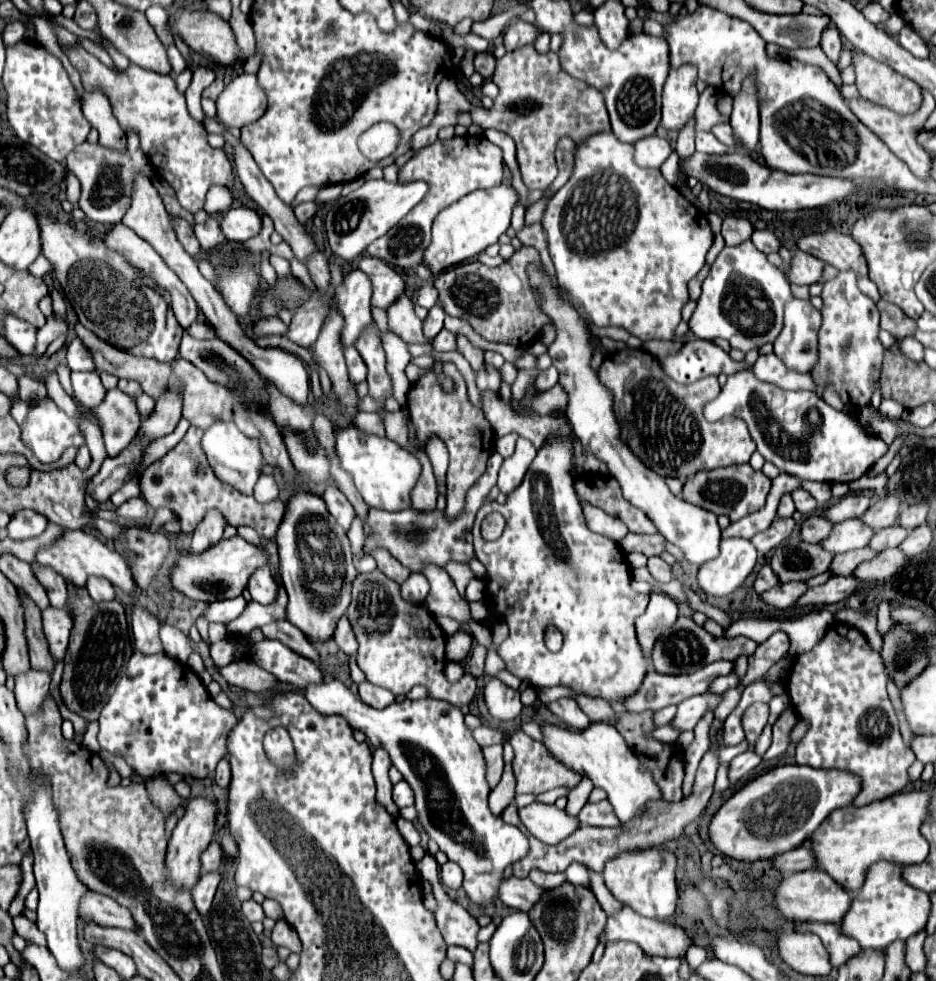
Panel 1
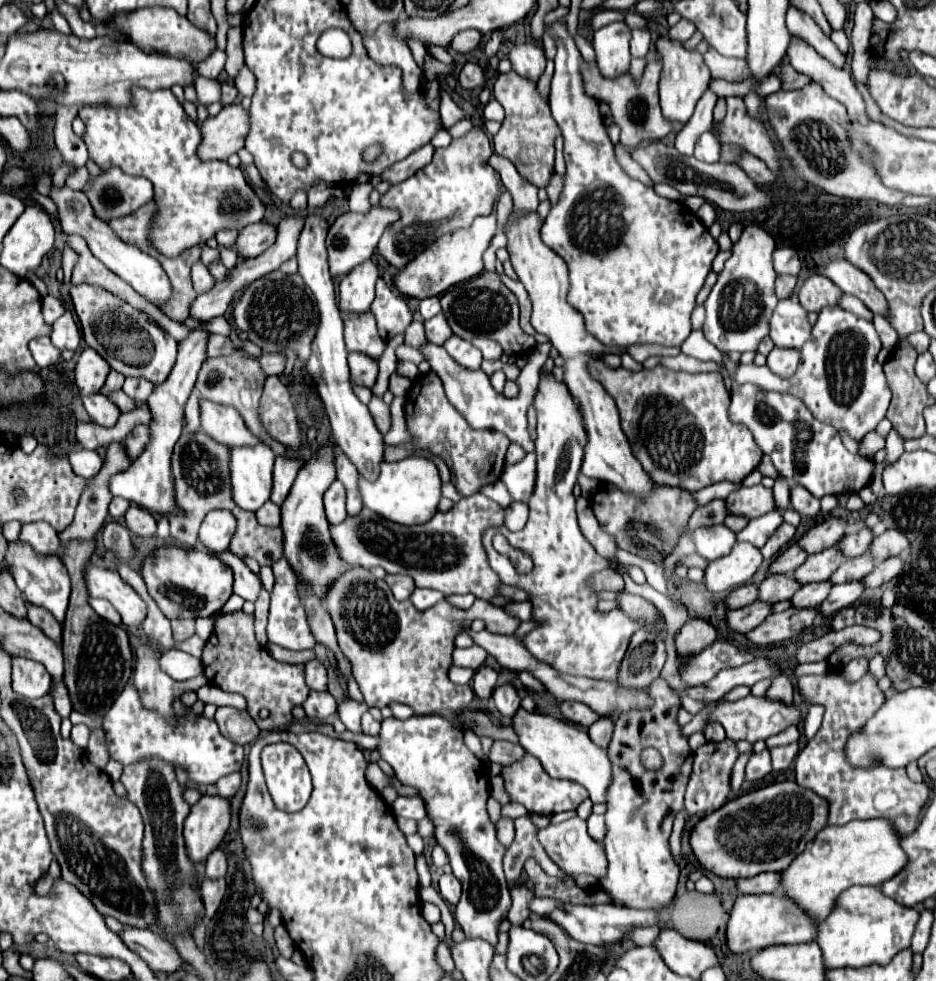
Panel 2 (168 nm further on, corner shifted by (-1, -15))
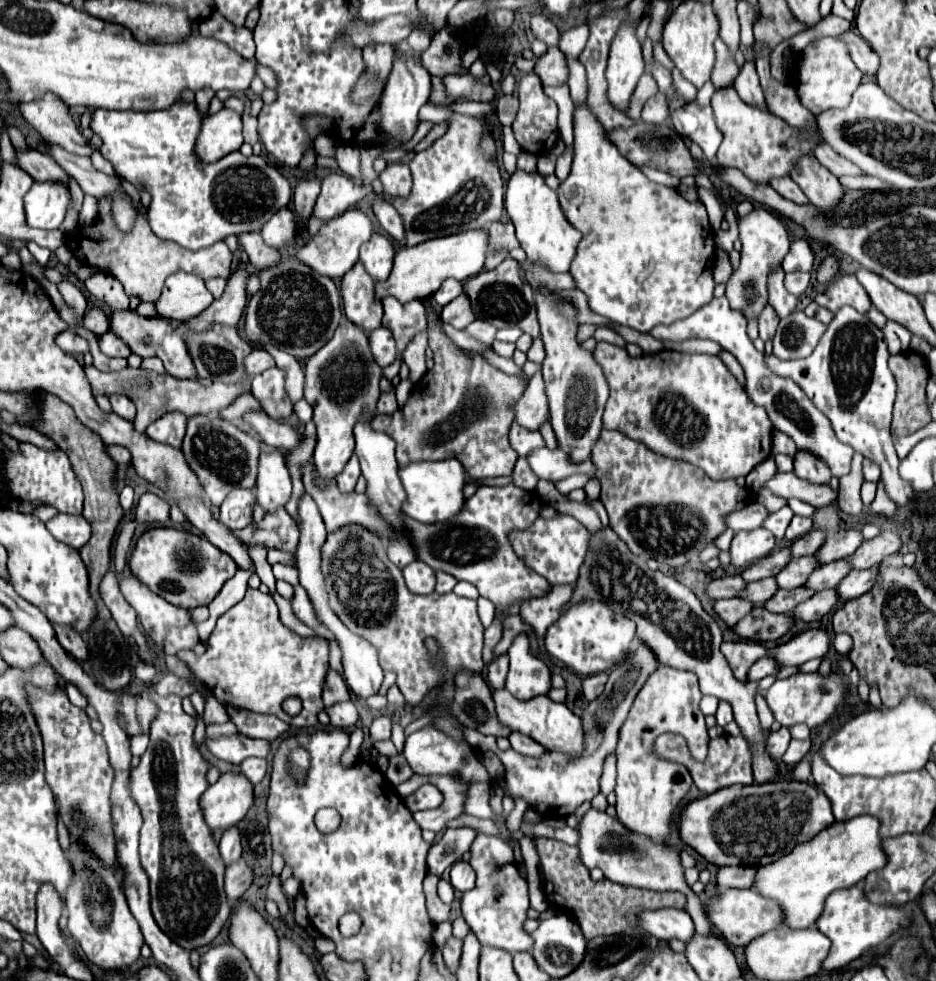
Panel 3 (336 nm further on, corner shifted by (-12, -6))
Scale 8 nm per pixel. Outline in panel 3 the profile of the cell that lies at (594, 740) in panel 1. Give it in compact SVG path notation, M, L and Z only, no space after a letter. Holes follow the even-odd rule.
M504 688L494 690L494 702L496 702L500 722L510 726L512 730L528 734L530 738L540 742L548 752L562 752L568 758L576 758L576 756L580 756L584 752L586 732L582 728L580 718L572 710L568 710L566 704L552 702L548 696L536 696L536 698L530 698L526 702L522 702L522 700L514 698Z

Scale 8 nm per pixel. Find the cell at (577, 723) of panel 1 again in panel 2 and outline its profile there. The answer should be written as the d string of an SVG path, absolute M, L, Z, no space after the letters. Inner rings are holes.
M563 701L561 703L561 711L563 711L565 719L575 721L575 723L579 723L585 729L599 719L599 715L591 711L591 707L587 707L585 703L577 703L577 701Z

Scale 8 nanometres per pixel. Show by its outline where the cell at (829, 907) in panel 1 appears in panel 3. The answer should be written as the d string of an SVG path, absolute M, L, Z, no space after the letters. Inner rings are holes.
M754 888L724 890L722 894L712 898L710 902L706 902L706 910L708 910L710 922L722 932L726 942L734 944L734 946L748 946L760 934L776 930L778 926L784 924L784 910L780 908L780 904L772 898L764 898Z

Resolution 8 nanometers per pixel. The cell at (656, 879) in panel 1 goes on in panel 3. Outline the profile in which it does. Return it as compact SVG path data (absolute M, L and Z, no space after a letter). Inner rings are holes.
M660 666L638 692L628 720L620 728L620 740L616 748L618 776L616 776L616 812L618 820L634 834L646 836L652 842L668 844L672 832L672 818L678 812L680 802L690 792L694 780L686 766L658 760L652 754L654 740L664 732L678 732L686 738L690 754L696 762L708 756L708 730L704 714L700 712L700 688L696 674L670 666Z

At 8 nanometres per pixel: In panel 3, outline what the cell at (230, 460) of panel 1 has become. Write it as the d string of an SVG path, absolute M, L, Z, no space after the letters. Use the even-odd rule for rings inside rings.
M280 450L262 452L258 462L258 478L256 478L256 500L264 506L266 512L276 510L276 506L284 506L290 498L292 482L284 462L284 454Z

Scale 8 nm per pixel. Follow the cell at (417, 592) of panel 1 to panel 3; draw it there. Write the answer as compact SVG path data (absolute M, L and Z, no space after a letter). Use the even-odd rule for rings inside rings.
M436 572L436 592L438 594L446 594L446 592L452 592L452 588L456 586L458 580L454 580L450 574L440 574Z

